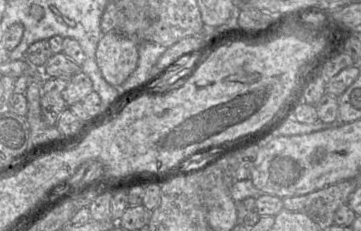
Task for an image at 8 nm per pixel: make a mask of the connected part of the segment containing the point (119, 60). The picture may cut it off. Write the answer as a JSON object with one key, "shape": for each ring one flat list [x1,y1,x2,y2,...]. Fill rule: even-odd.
{"shape":[[120,32,102,35,96,49,96,62,104,79,119,87,135,71,139,60,138,45]]}

